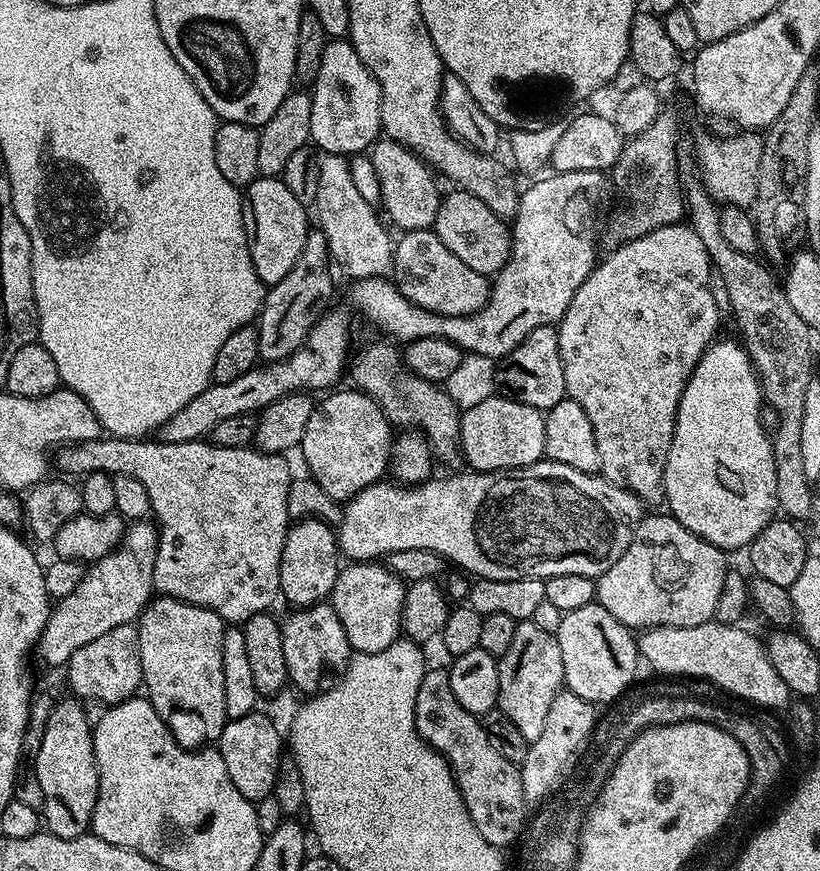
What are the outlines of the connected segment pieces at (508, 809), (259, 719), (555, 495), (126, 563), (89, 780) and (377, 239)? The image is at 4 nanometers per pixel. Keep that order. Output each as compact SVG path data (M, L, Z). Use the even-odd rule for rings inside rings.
M429 667L425 671L422 686L418 686L418 694L414 702L414 718L418 734L433 750L441 752L445 762L452 768L456 785L462 794L462 802L466 806L474 826L478 826L478 834L482 834L482 838L486 838L486 842L490 842L495 848L501 850L507 849L507 844L512 844L515 840L517 843L526 828L526 815L524 816L526 805L522 794L520 769L506 758L502 758L502 754L498 754L498 750L494 750L490 738L486 738L486 730L481 717L470 714L470 710L466 710L462 706L462 702L458 702L458 698L452 696L447 667Z
M253 710L237 720L229 720L222 730L218 747L222 762L226 762L226 774L230 774L230 782L238 786L242 798L255 802L272 794L280 773L280 744L282 748L281 729L279 732L275 722L263 716L260 710Z
M547 458L525 468L508 468L504 472L464 470L461 476L452 476L449 480L433 478L415 486L405 486L395 482L371 484L366 486L366 490L359 492L353 500L347 501L343 505L343 509L344 517L340 519L338 525L338 543L341 553L345 557L348 555L347 559L349 561L376 562L381 558L387 558L398 550L430 550L434 554L447 558L455 567L457 564L460 567L457 569L482 580L534 578L535 580L545 581L554 574L582 574L583 576L598 578L606 570L610 570L610 566L614 566L614 562L618 562L618 558L622 558L622 554L626 554L626 546L630 546L636 528L646 515L644 501L639 500L630 490L611 484L607 478L599 474L574 470L574 466L562 466L558 462Z
M151 519L131 521L125 527L120 545L95 561L73 592L55 601L40 636L38 656L40 652L52 668L67 665L74 650L82 650L86 642L94 642L94 638L106 634L106 630L114 630L114 626L133 623L154 596L152 583L159 541L159 527Z
M57 699L52 706L50 722L34 754L36 777L42 786L42 824L58 838L78 838L92 827L92 815L98 798L100 775L92 745L93 725L84 717L85 705L79 699Z
M324 154L319 157L318 163L320 169L314 216L315 219L316 216L320 219L318 228L324 233L328 243L331 263L337 269L340 267L346 275L352 276L353 281L374 276L387 277L392 268L394 240L393 237L388 237L388 232L384 229L385 221L378 215L374 205L366 202L360 191L354 190L354 178L350 178L350 166L345 157Z

